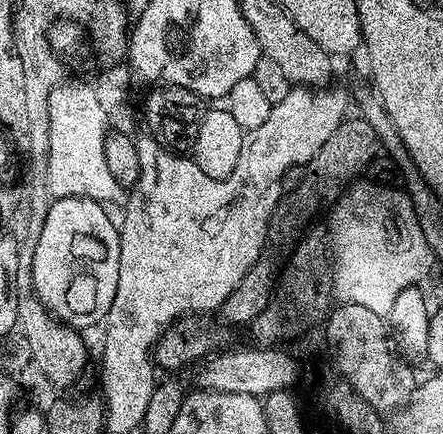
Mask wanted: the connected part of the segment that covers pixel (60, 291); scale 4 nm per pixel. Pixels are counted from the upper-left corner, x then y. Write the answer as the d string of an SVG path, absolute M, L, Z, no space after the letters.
M61 197L54 200L54 204L48 209L44 217L44 227L40 232L40 239L36 243L35 256L32 260L32 285L34 286L34 296L47 308L59 322L75 329L90 327L93 323L101 324L105 320L108 309L112 305L112 297L116 297L116 281L120 281L120 237L119 228L110 220L110 215L105 206L96 203L92 199L80 199L77 197Z

